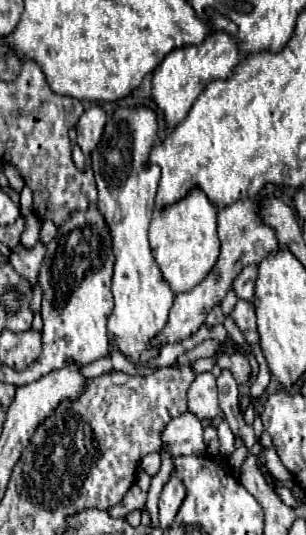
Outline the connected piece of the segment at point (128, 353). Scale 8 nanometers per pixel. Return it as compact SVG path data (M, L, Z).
M134 106L134 108L116 108L114 114L108 118L104 136L96 150L92 152L92 170L98 186L98 210L106 220L112 236L112 250L114 250L114 276L112 276L112 294L114 294L114 310L108 318L108 332L114 336L120 352L132 362L148 362L152 356L158 354L158 348L150 346L152 336L156 336L166 320L168 312L174 302L174 292L170 290L168 282L164 280L150 244L148 244L148 226L154 212L154 198L160 180L160 168L150 164L150 150L158 142L158 114L148 106Z

